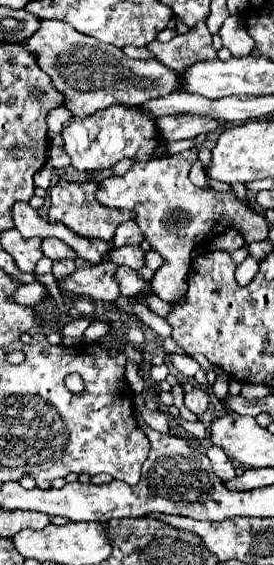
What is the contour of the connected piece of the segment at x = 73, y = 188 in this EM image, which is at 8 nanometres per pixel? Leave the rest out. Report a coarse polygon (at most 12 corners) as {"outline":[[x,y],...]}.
{"outline":[[60,181],[50,189],[50,223],[86,239],[112,241],[134,213],[94,201],[98,185]]}

